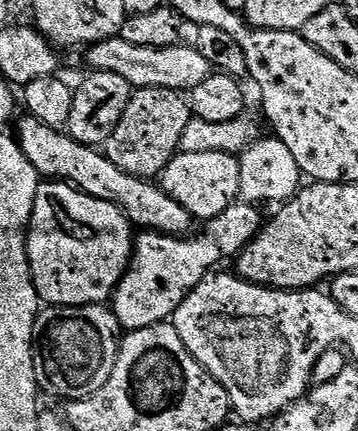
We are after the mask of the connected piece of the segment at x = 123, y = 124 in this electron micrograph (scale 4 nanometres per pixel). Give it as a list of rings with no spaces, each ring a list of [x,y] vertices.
[[[138,88],[130,95],[127,110],[123,110],[123,118],[119,118],[119,126],[115,126],[111,138],[107,138],[103,146],[105,157],[132,176],[160,177],[162,170],[178,155],[183,130],[187,130],[190,118],[189,101],[180,91]]]

